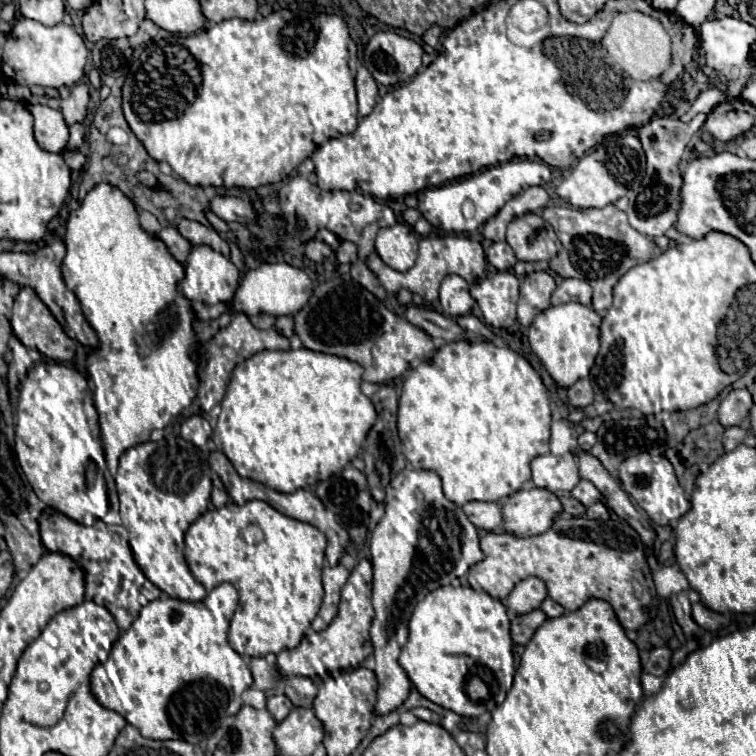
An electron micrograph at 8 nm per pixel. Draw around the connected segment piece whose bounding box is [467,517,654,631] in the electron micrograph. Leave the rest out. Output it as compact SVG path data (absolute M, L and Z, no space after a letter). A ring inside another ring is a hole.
M556 517L552 527L546 533L526 537L526 539L512 537L502 531L486 533L480 539L480 549L486 559L482 559L470 567L467 579L473 589L486 591L494 599L504 601L518 581L534 575L546 583L548 595L554 601L558 601L566 611L576 611L588 599L596 597L596 599L604 599L612 605L612 609L624 629L636 631L636 629L644 627L650 619L650 603L652 603L652 589L654 589L652 573L650 573L646 557L644 557L644 545L640 541L640 535L622 519L590 521L586 517Z

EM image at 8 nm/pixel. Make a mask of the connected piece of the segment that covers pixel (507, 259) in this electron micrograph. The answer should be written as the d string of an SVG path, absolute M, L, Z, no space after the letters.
M504 241L492 243L486 249L486 259L496 269L512 269L516 265L516 255L512 253L512 249L508 249L508 245L504 245Z

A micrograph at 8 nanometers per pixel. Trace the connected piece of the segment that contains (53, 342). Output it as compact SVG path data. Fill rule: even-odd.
M22 287L16 301L14 301L14 313L12 313L12 329L14 335L26 345L26 347L36 347L42 355L54 359L54 361L70 361L76 353L76 341L70 339L64 329L60 327L60 323L54 319L54 315L50 313L50 309L40 301L40 297L30 289L30 287Z

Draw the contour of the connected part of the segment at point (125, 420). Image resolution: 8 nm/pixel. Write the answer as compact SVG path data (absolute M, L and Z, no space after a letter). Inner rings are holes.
M96 185L78 211L70 213L64 243L63 279L68 289L76 293L84 317L98 335L98 351L90 351L86 363L88 375L94 381L94 405L106 455L106 483L114 493L112 475L116 473L118 457L124 449L148 441L154 429L164 429L170 419L186 409L196 397L198 365L190 359L190 349L196 343L192 331L194 309L178 289L178 283L184 277L184 267L168 253L160 239L140 227L136 207L124 193L120 193L120 189L112 185Z

